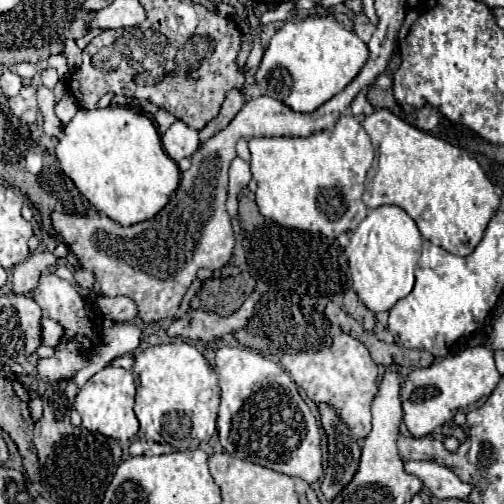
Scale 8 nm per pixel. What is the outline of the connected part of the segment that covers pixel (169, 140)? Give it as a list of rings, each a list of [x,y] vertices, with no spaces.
[[[176,120],[168,132],[162,134],[162,146],[168,152],[168,156],[172,160],[182,160],[192,156],[198,146],[200,146],[200,138],[198,138],[198,130],[186,126],[182,120]]]

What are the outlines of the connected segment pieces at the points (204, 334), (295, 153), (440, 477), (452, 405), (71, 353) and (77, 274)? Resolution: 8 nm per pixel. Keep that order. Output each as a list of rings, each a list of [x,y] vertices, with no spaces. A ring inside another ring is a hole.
[[[256,294],[248,296],[248,300],[242,304],[242,308],[236,310],[232,316],[218,316],[214,312],[188,310],[182,318],[172,322],[172,326],[168,328],[168,334],[212,342],[224,334],[232,334],[234,330],[242,328],[246,324],[246,320],[252,316],[256,302],[258,302]]]
[[[352,114],[312,136],[280,136],[250,140],[250,170],[258,182],[256,204],[262,216],[286,228],[298,228],[336,238],[342,232],[354,230],[368,214],[362,204],[364,178],[372,166],[374,150],[360,120]]]
[[[406,460],[404,462],[404,470],[408,474],[414,474],[420,478],[420,482],[424,484],[426,490],[430,490],[430,494],[438,500],[444,498],[466,498],[472,490],[470,484],[464,484],[456,478],[456,474],[452,474],[448,468],[438,466],[434,462],[412,462]]]
[[[486,346],[466,348],[464,352],[430,364],[428,368],[412,370],[400,388],[404,424],[412,436],[426,436],[434,428],[452,420],[458,410],[466,410],[482,396],[488,396],[500,380],[492,352]]]
[[[44,270],[40,274],[38,286],[34,288],[32,298],[36,300],[36,304],[40,304],[42,318],[52,318],[64,328],[60,342],[54,346],[54,354],[48,358],[40,358],[36,364],[36,372],[42,380],[46,380],[50,384],[56,384],[60,380],[70,380],[80,368],[88,366],[90,354],[102,332],[102,316],[94,310],[92,302],[88,298],[80,296],[80,292],[68,280],[58,278],[50,270]]]
[[[84,268],[74,270],[74,280],[76,280],[80,286],[84,286],[84,288],[92,288],[92,286],[94,286],[94,276],[92,276],[88,270],[84,270]]]

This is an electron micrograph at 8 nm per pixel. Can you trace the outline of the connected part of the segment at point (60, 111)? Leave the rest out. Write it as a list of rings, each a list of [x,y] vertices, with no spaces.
[[[64,94],[58,102],[56,102],[56,116],[60,118],[60,122],[62,124],[66,124],[66,122],[70,122],[70,118],[76,114],[76,110],[78,110],[80,106],[76,104],[76,98],[72,96],[72,94]]]

